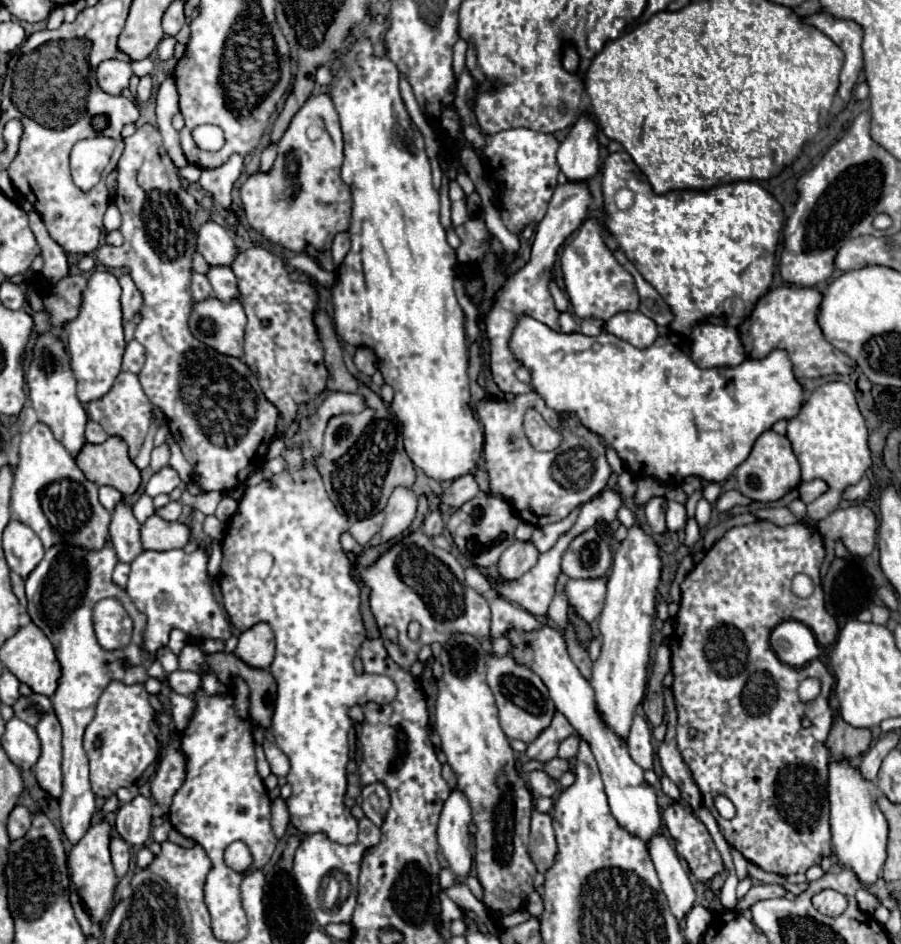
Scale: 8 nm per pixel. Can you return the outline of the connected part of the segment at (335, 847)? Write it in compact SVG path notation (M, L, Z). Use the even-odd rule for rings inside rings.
M363 817L358 822L359 835L355 843L351 845L339 845L335 841L331 841L325 833L315 833L315 835L309 835L301 841L297 853L295 853L295 867L293 867L293 875L295 875L295 881L301 889L301 893L305 895L305 901L307 905L311 907L313 915L315 915L315 921L323 927L327 923L349 923L351 921L351 915L353 915L353 909L355 909L355 899L357 899L357 877L359 877L359 871L361 871L361 859L365 857L365 851L369 847L375 847L381 839L381 831L367 819ZM329 871L345 871L345 875L349 875L349 885L351 885L351 893L349 897L337 907L337 909L331 909L327 911L323 907L323 899L321 899L321 879L323 875L327 875Z

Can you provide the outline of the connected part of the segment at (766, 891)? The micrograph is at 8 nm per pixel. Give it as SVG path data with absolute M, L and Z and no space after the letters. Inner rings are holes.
M753 885L743 901L737 903L737 911L747 911L755 901L771 899L771 897L785 897L787 889L783 885Z

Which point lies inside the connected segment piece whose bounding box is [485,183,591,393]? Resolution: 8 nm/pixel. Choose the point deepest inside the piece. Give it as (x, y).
(525, 293)

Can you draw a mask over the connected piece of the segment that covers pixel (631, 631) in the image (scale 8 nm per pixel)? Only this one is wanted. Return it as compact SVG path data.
M631 527L627 539L615 553L613 567L607 579L605 607L599 617L601 655L593 661L589 685L595 691L595 707L603 723L619 737L627 739L635 715L635 707L643 701L651 625L655 613L655 593L661 579L661 559L655 541L641 527Z

